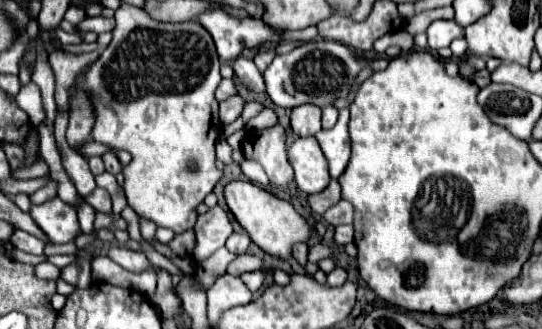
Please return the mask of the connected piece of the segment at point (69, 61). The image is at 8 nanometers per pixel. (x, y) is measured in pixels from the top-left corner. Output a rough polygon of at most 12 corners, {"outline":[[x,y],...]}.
{"outline":[[53,50],[55,102],[69,110],[67,90],[73,78],[99,58],[99,52],[67,54]]}

